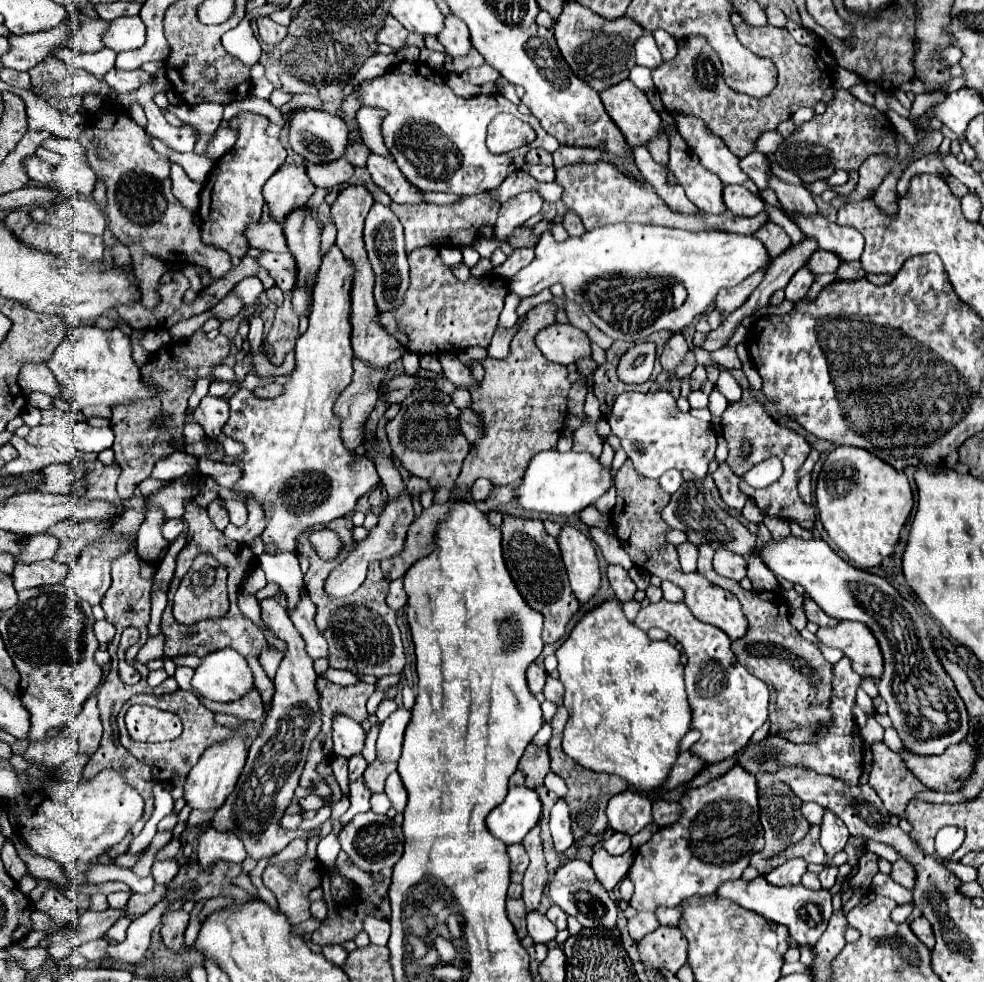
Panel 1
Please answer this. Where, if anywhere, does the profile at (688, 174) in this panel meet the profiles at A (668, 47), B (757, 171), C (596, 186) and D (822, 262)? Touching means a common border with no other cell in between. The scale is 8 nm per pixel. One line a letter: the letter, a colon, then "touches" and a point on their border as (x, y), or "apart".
A: apart
B: apart
C: touches (713, 213)
D: apart

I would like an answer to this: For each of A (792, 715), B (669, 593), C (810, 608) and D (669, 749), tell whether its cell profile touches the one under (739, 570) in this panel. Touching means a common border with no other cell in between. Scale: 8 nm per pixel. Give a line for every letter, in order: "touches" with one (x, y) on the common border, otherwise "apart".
A: touches (719, 573)
B: apart
C: apart
D: apart

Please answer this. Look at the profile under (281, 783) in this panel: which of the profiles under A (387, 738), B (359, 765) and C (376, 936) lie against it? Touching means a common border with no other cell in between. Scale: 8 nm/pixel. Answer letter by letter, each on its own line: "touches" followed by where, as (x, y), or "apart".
A: apart
B: apart
C: apart

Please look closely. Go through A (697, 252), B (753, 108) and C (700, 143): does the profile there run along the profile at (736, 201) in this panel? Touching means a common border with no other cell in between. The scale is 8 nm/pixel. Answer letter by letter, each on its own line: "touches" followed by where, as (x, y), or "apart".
A: apart
B: apart
C: touches (744, 187)

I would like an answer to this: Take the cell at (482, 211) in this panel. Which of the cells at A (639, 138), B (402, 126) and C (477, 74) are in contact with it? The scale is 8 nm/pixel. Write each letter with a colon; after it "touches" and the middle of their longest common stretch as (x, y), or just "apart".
A: apart
B: touches (477, 193)
C: apart

